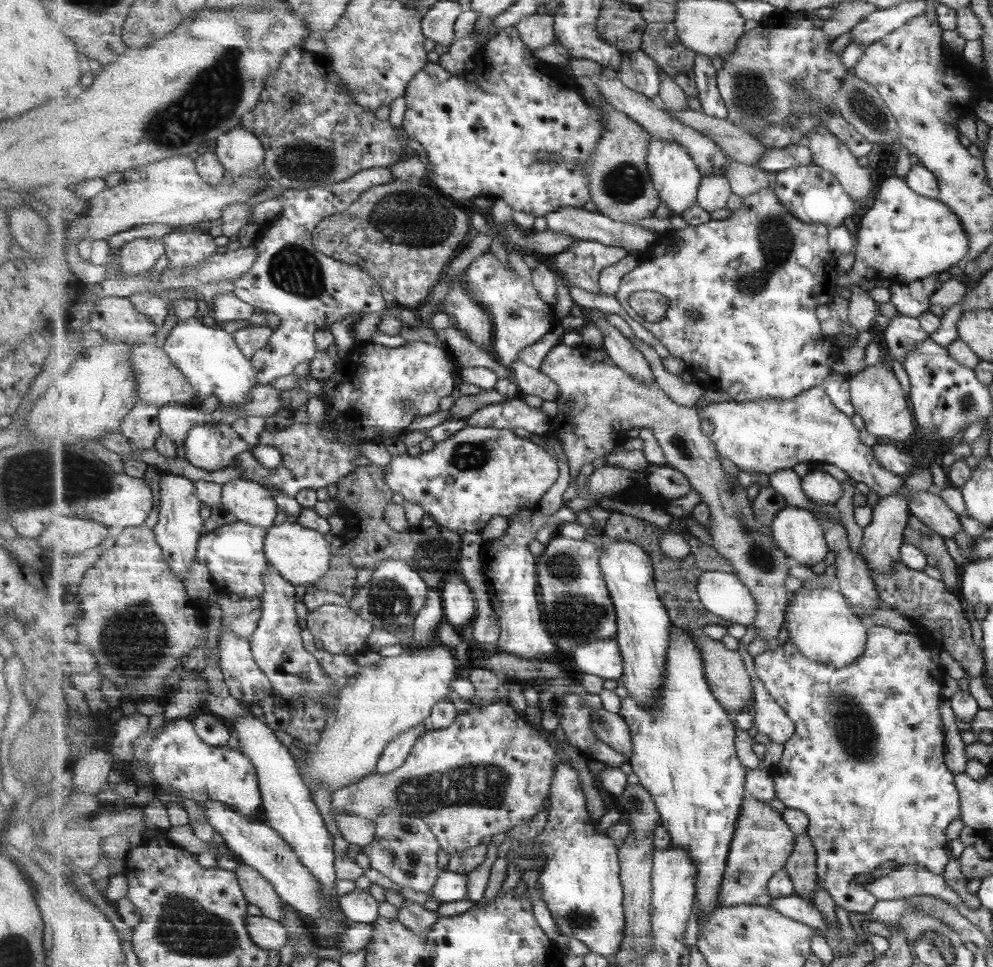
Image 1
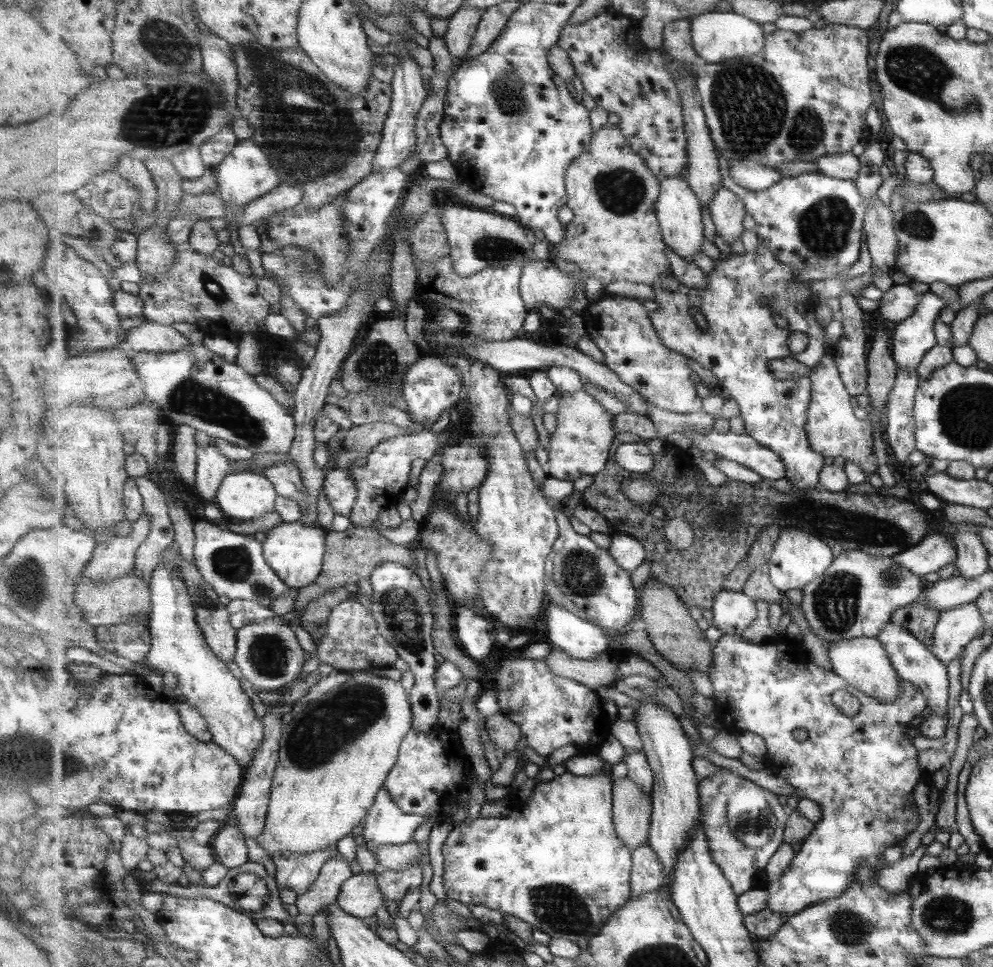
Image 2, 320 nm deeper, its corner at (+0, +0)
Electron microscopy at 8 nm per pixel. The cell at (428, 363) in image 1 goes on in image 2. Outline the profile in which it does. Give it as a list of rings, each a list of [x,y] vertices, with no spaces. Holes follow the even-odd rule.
[[[432,353],[423,354],[417,363],[407,368],[403,399],[409,407],[408,413],[415,422],[435,424],[445,410],[450,410],[462,400],[465,385],[459,371],[447,361]]]

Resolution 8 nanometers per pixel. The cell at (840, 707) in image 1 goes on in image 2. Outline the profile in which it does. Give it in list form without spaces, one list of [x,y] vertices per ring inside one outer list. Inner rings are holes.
[[[723,634],[719,642],[716,644],[716,647],[713,649],[713,652],[714,652],[714,663],[712,664],[712,669],[710,670],[710,679],[712,680],[712,683],[714,686],[715,702],[717,702],[720,705],[723,705],[723,710],[725,710],[725,712],[729,714],[729,718],[731,718],[731,726],[733,726],[733,728],[742,729],[741,732],[753,732],[761,736],[766,742],[767,756],[771,759],[770,762],[767,762],[767,768],[769,768],[769,770],[771,770],[772,772],[777,773],[779,776],[782,776],[783,778],[785,778],[785,780],[788,780],[795,788],[797,788],[795,796],[797,796],[799,800],[801,799],[814,800],[815,802],[818,802],[823,807],[824,817],[823,817],[822,822],[816,823],[816,829],[812,832],[811,835],[808,836],[809,838],[807,838],[807,840],[801,845],[800,851],[796,853],[795,858],[793,858],[793,862],[791,862],[792,865],[789,866],[786,872],[783,873],[775,882],[768,883],[767,888],[765,888],[766,891],[768,892],[768,909],[775,910],[777,914],[782,914],[782,916],[792,917],[794,914],[797,914],[801,912],[802,910],[807,909],[808,906],[814,905],[815,903],[818,903],[819,901],[824,901],[827,899],[832,899],[835,897],[841,896],[849,888],[849,885],[854,881],[854,878],[856,877],[855,871],[857,870],[858,860],[868,860],[869,862],[869,860],[873,860],[873,858],[876,858],[874,862],[875,867],[876,867],[876,862],[878,861],[878,858],[883,857],[883,851],[885,851],[887,848],[893,848],[894,846],[898,846],[903,841],[905,836],[907,836],[909,832],[912,832],[913,828],[915,827],[915,822],[917,822],[918,815],[917,815],[916,807],[912,799],[911,792],[913,792],[913,786],[915,786],[915,782],[919,780],[919,776],[923,776],[923,773],[925,772],[923,772],[923,770],[921,770],[921,768],[916,763],[916,754],[918,752],[915,752],[915,748],[911,748],[911,744],[909,744],[909,740],[907,740],[907,738],[905,738],[903,734],[905,734],[905,730],[907,730],[907,726],[905,726],[905,724],[907,724],[907,722],[909,722],[909,720],[911,720],[913,716],[917,716],[917,712],[919,712],[919,710],[922,711],[923,708],[927,706],[925,705],[925,696],[921,695],[920,690],[917,690],[916,687],[913,686],[912,684],[909,684],[908,682],[904,682],[904,680],[900,680],[900,692],[897,692],[897,699],[895,699],[895,701],[891,703],[877,703],[875,699],[871,699],[871,697],[867,697],[867,695],[863,694],[863,692],[859,692],[856,688],[851,688],[851,686],[849,686],[846,680],[841,675],[837,675],[833,670],[829,671],[823,667],[815,666],[815,664],[813,664],[813,662],[809,660],[809,658],[803,658],[803,656],[807,656],[807,653],[805,653],[805,650],[803,650],[802,648],[791,648],[789,644],[779,644],[779,646],[769,646],[769,648],[767,648],[767,646],[761,646],[760,643],[749,644],[748,640],[745,639],[743,635]],[[841,688],[843,688],[843,690],[845,689],[849,690],[851,695],[853,697],[857,697],[857,699],[860,702],[861,706],[860,706],[859,712],[857,712],[857,714],[853,717],[849,717],[849,716],[845,716],[845,714],[841,714],[841,710],[839,710],[839,706],[837,706],[837,708],[836,707],[834,708],[833,706],[833,700],[831,700],[831,696],[833,696],[833,692],[835,692],[835,690],[841,690]],[[797,728],[805,728],[808,731],[809,737],[805,741],[799,742],[799,740],[795,740],[795,736],[793,736],[793,732],[795,732]]]

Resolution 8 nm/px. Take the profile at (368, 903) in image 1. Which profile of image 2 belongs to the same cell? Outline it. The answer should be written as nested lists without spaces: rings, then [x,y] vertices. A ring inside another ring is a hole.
[[[359,872],[343,884],[337,903],[347,914],[357,918],[371,918],[385,900],[376,873]]]

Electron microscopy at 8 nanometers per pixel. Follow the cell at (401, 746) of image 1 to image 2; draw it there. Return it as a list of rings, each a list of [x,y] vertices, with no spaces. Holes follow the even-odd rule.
[[[382,788],[375,804],[369,811],[360,830],[367,850],[377,860],[377,849],[386,845],[403,845],[411,842],[415,830],[427,817],[420,814],[405,814],[391,798],[390,792]]]

